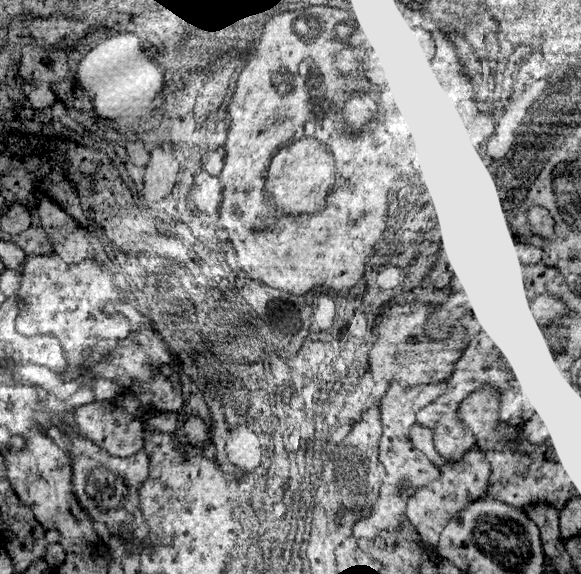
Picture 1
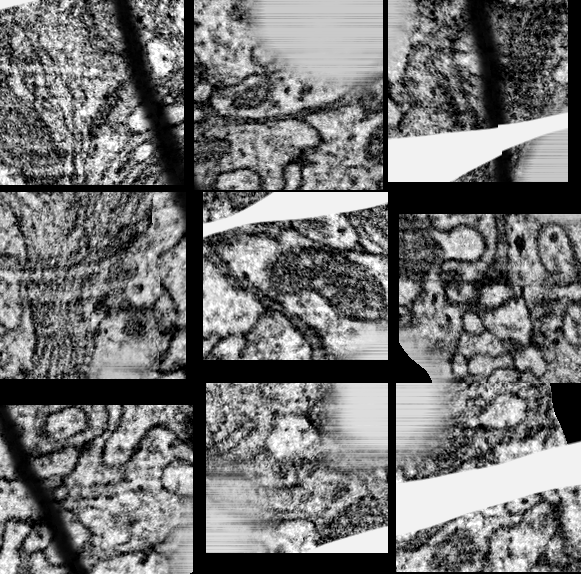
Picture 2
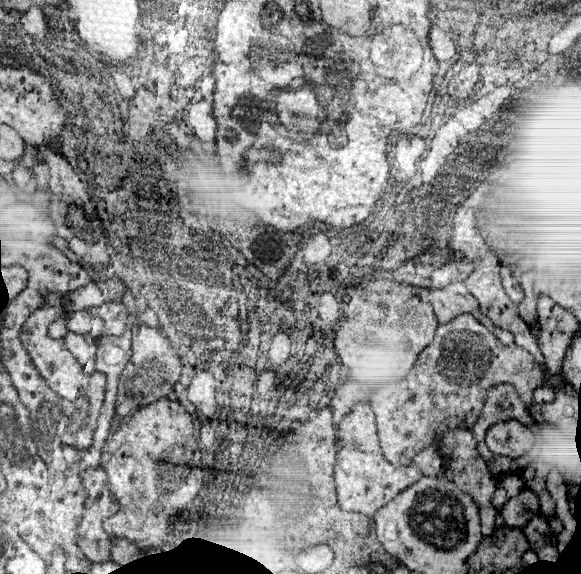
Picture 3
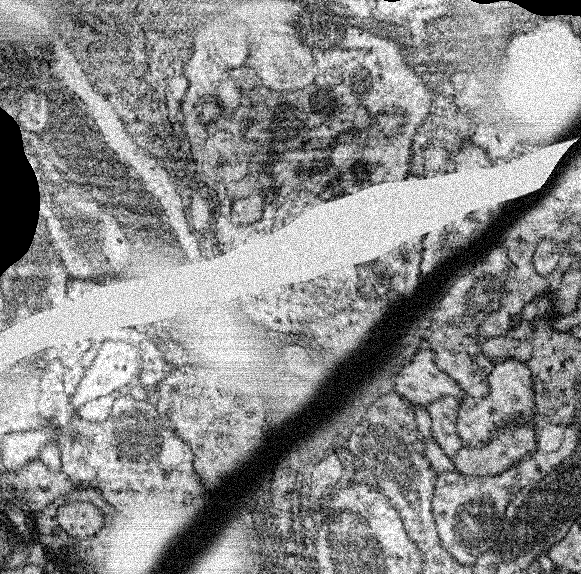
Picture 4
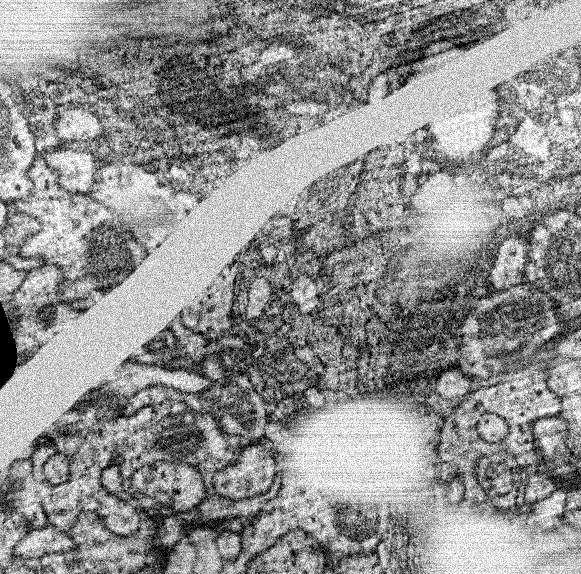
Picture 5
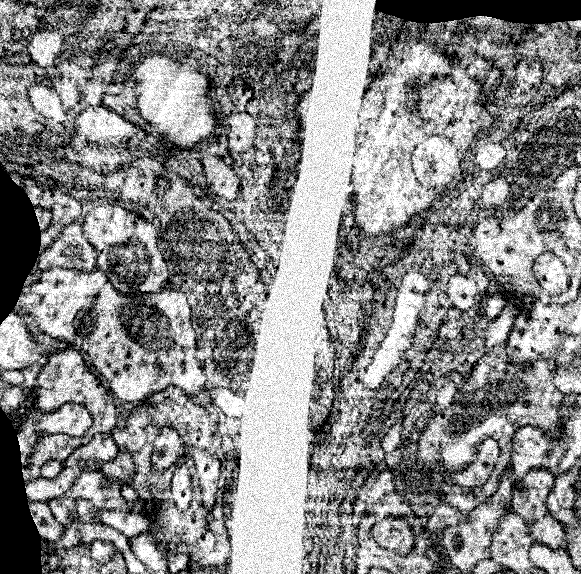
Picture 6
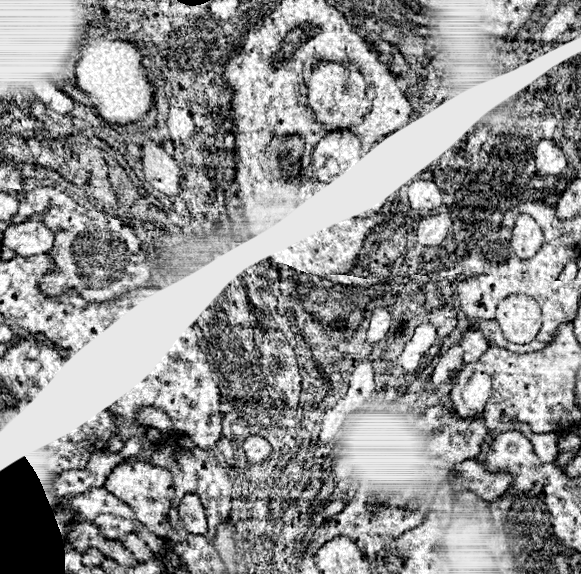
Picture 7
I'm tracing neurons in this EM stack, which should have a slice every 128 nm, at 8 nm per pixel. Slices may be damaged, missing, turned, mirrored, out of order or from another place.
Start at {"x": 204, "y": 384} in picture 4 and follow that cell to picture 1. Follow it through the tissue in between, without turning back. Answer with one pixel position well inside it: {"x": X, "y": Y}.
{"x": 400, "y": 356}

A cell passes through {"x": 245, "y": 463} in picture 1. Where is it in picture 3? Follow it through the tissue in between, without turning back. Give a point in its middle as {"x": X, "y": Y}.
{"x": 202, "y": 388}

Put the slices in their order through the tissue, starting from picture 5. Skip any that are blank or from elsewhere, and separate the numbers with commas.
5, 2, 6, 7, 1, 3, 4

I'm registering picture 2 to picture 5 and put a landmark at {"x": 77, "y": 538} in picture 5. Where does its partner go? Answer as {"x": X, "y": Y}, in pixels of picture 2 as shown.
{"x": 168, "y": 457}

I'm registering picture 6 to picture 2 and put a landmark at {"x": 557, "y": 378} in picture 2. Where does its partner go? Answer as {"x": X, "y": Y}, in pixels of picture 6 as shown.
{"x": 162, "y": 548}

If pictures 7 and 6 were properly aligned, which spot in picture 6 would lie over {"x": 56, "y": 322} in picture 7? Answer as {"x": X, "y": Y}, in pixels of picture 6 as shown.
{"x": 88, "y": 342}

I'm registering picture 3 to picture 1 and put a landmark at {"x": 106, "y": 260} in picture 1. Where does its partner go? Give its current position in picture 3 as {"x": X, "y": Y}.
{"x": 84, "y": 199}

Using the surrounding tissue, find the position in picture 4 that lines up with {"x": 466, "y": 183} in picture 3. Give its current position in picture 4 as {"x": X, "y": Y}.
{"x": 136, "y": 213}

